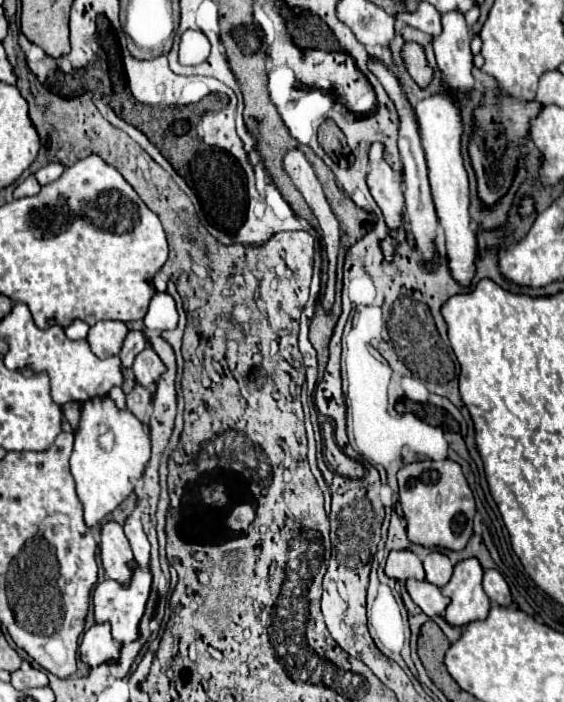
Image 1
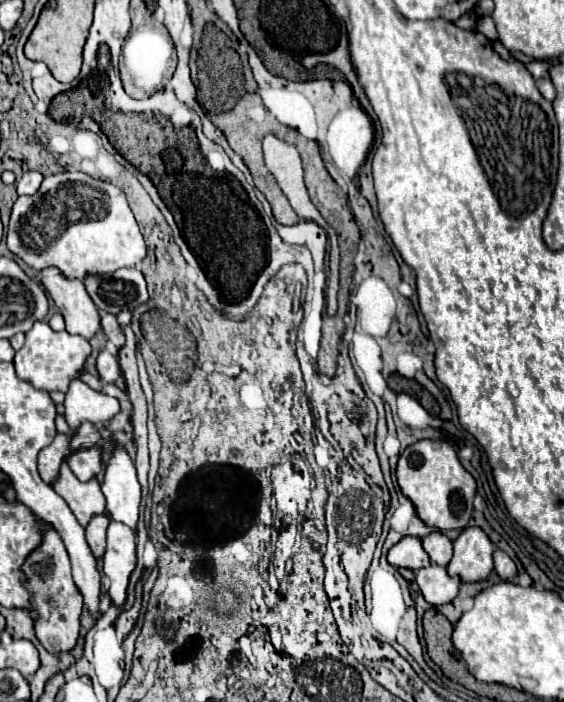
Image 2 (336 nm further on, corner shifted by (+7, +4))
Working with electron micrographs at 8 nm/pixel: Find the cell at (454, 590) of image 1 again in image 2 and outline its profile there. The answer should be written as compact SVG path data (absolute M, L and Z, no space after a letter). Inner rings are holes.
M466 527L460 537L454 541L454 557L448 563L446 571L452 577L460 577L462 583L478 583L478 581L486 581L488 575L492 573L492 553L494 553L494 545L492 541L486 537L486 533L480 527Z

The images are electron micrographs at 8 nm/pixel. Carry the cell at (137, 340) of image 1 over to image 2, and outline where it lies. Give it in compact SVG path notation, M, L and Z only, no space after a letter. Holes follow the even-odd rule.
M104 349L100 355L98 355L98 373L100 373L100 379L106 381L106 383L114 383L120 375L122 375L122 369L120 369L120 363L118 363L118 357L114 353L110 353L108 349Z

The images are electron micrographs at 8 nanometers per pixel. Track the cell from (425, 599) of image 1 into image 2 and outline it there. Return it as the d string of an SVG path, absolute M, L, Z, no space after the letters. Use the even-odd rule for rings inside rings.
M430 565L416 571L416 583L424 599L434 607L450 603L458 595L458 587L460 587L460 579L450 577L446 569L438 565Z

